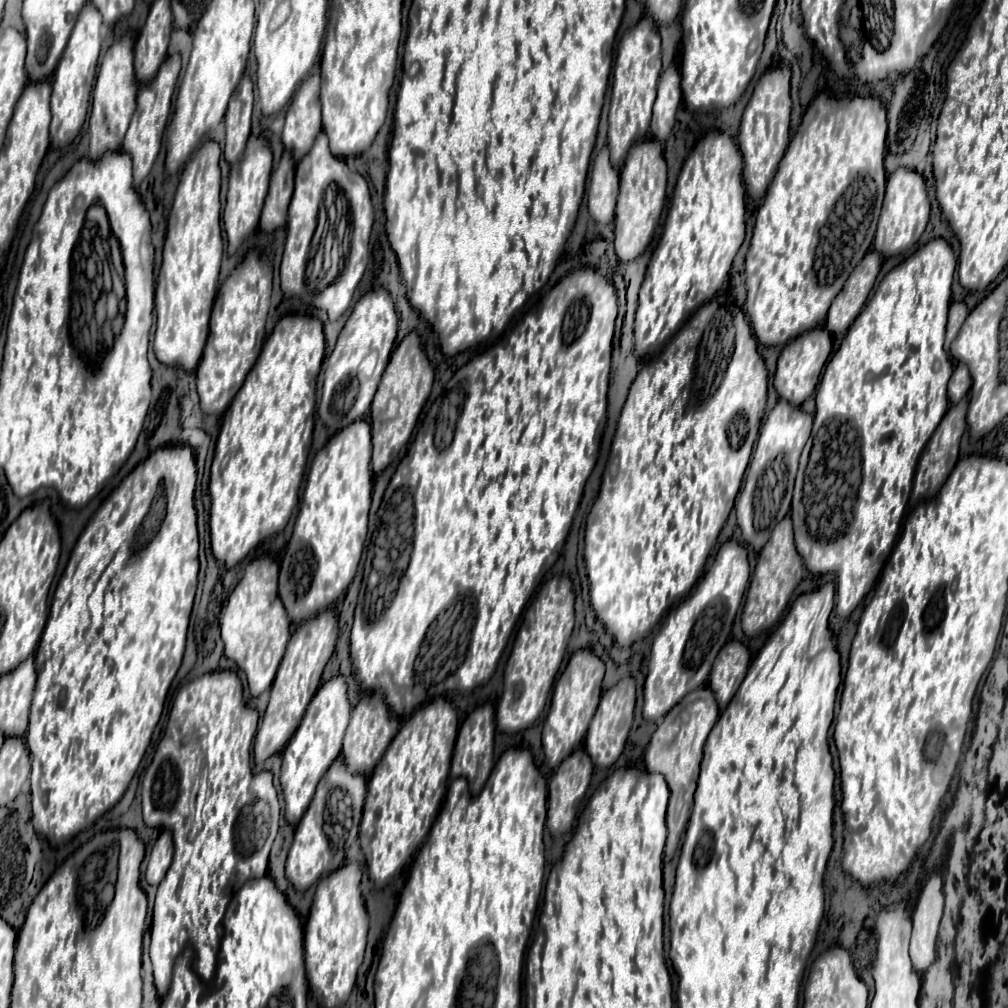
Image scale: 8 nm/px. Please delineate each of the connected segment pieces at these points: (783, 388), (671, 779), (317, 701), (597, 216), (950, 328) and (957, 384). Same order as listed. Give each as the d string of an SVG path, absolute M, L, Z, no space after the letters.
M812 328L812 332L804 332L804 336L796 336L796 340L790 340L776 366L776 376L774 376L774 388L782 400L788 400L794 406L800 406L816 388L816 382L820 378L820 372L830 356L832 350L832 340L830 334L824 328Z
M700 686L676 708L672 708L662 724L656 728L652 742L646 752L646 770L648 772L660 772L670 788L670 802L666 812L666 824L668 824L668 840L680 840L684 826L688 822L690 810L692 810L692 796L696 790L696 780L700 772L700 760L702 760L702 746L706 742L708 732L718 720L718 706L712 696L712 690L708 686Z
M338 674L338 676L330 678L328 682L324 682L322 688L316 692L316 696L310 700L298 730L286 744L286 748L282 752L280 786L282 786L284 802L286 802L286 820L292 826L296 826L300 822L302 814L306 812L322 774L340 756L342 736L344 736L344 730L350 720L350 710L352 710L352 706L348 702L346 682L344 682L344 676Z
M604 146L592 160L588 212L598 224L608 224L614 218L618 196L618 170L610 164L608 148Z
M952 302L950 304L950 310L948 310L948 326L946 326L946 348L948 344L956 338L962 322L966 320L968 316L968 308L964 302Z
M958 364L950 382L948 382L948 398L950 398L950 404L956 404L968 390L970 390L970 372L964 364Z

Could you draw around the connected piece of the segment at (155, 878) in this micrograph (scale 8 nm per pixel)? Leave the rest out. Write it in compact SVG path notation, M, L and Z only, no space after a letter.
M164 830L154 848L152 848L152 854L150 854L150 860L148 860L148 870L146 870L146 880L148 884L152 886L158 886L166 874L166 870L170 868L170 862L172 862L172 854L174 854L174 848L172 848L172 834L168 830Z

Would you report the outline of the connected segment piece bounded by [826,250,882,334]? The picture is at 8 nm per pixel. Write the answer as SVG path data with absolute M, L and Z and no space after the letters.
M872 250L856 266L856 272L852 272L852 276L848 278L848 284L844 284L844 288L838 292L836 300L832 302L832 308L828 310L828 316L826 316L828 332L844 334L850 328L850 324L860 314L860 310L874 286L880 264L882 264L880 252Z

